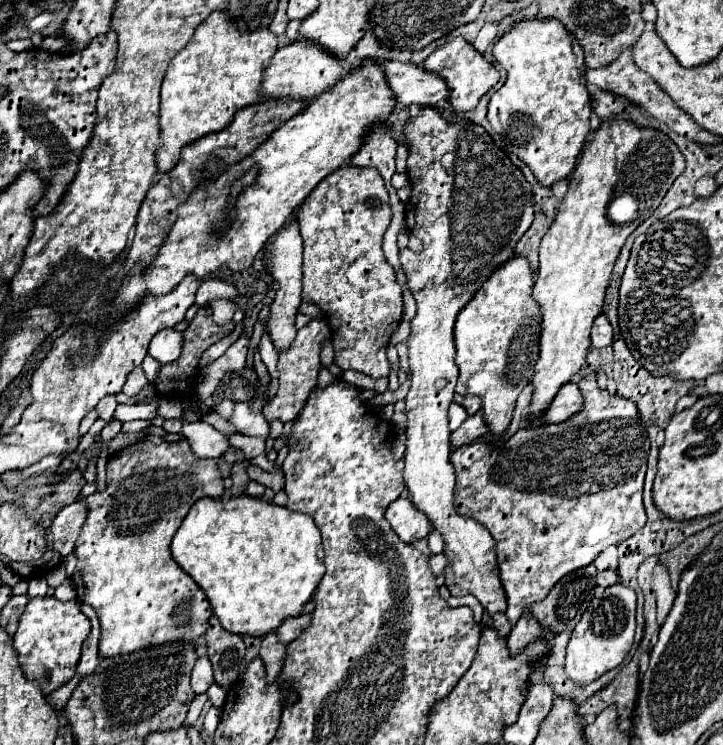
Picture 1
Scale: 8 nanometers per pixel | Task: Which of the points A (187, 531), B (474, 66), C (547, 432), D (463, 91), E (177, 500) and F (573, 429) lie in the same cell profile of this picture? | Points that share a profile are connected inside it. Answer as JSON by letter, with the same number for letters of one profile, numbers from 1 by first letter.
{"A":1,"B":2,"C":3,"D":2,"E":4,"F":3}

